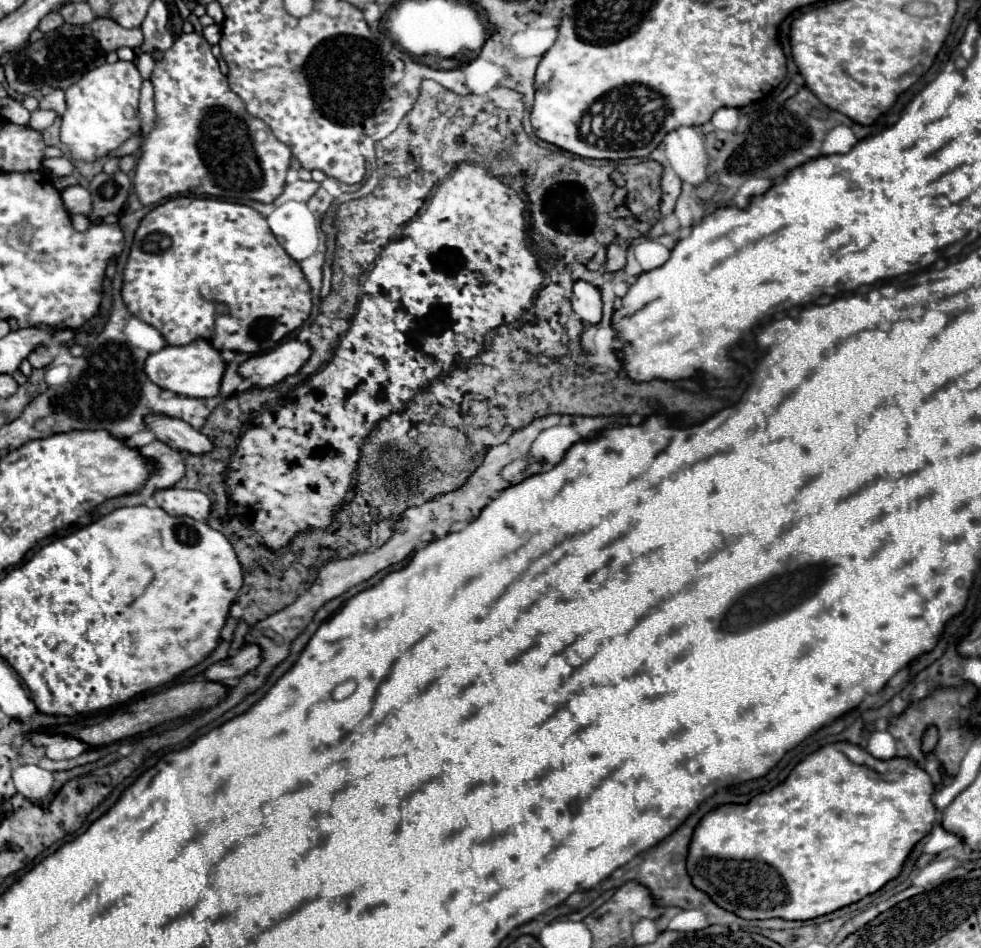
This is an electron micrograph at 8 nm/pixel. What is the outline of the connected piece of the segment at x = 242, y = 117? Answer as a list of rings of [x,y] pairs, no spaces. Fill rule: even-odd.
[[[182,34],[176,38],[170,50],[156,60],[154,72],[150,76],[154,84],[154,128],[146,134],[140,144],[138,172],[134,174],[134,190],[144,206],[160,204],[168,198],[182,194],[206,194],[214,198],[238,198],[238,200],[258,200],[274,202],[286,184],[286,172],[292,160],[290,148],[276,140],[276,136],[266,128],[262,120],[246,112],[240,96],[228,86],[226,76],[218,68],[210,44],[202,34]],[[258,132],[264,132],[264,140],[258,144]]]

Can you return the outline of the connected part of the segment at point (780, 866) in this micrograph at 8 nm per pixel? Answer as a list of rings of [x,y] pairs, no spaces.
[[[850,742],[826,744],[820,750],[808,754],[802,762],[798,762],[794,766],[794,770],[788,774],[788,778],[782,784],[774,786],[770,792],[762,792],[762,794],[750,798],[746,804],[722,804],[722,806],[714,808],[714,812],[708,812],[694,828],[694,836],[690,840],[690,852],[686,858],[686,872],[698,890],[706,892],[720,908],[734,912],[740,918],[748,918],[748,920],[764,920],[764,918],[812,920],[812,918],[830,914],[842,906],[862,900],[864,896],[880,890],[888,880],[892,880],[900,874],[914,844],[932,832],[932,826],[936,822],[936,808],[932,804],[932,794],[934,794],[934,782],[930,780],[926,770],[922,770],[920,766],[912,764],[906,758],[876,760],[864,748],[854,746]]]

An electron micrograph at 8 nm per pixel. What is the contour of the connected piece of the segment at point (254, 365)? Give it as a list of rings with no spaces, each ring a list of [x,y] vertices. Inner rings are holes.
[[[286,340],[268,354],[248,358],[238,366],[242,378],[252,378],[252,388],[270,388],[290,374],[296,374],[310,358],[312,348],[300,340]]]

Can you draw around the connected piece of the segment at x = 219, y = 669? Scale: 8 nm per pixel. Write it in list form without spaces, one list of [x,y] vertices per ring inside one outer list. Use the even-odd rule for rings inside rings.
[[[248,644],[248,646],[242,646],[238,650],[238,654],[222,660],[222,662],[216,662],[212,666],[208,666],[202,676],[210,682],[222,682],[222,680],[234,680],[234,678],[240,678],[244,676],[246,672],[254,670],[256,666],[260,664],[260,648],[254,646],[254,644]]]

